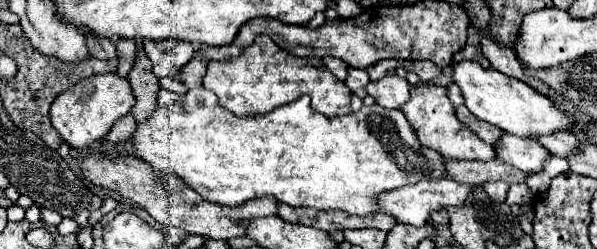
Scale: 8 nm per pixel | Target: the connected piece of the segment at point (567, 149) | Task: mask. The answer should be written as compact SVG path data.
M551 133L549 137L537 137L537 141L549 151L549 155L553 157L567 157L571 155L577 145L579 145L579 139L573 135L573 133Z

